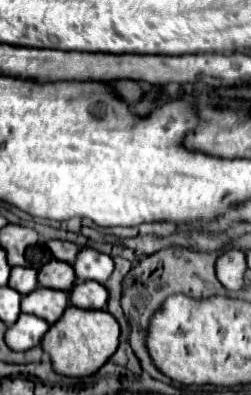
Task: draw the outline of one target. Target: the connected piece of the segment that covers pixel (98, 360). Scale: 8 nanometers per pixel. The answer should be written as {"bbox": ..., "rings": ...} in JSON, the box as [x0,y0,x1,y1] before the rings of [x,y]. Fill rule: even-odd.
{"bbox":[42,306,120,376],"rings":[[[68,306],[64,316],[50,326],[42,338],[42,348],[50,354],[54,370],[64,376],[92,376],[98,372],[120,344],[120,324],[106,310],[82,310]]]}

